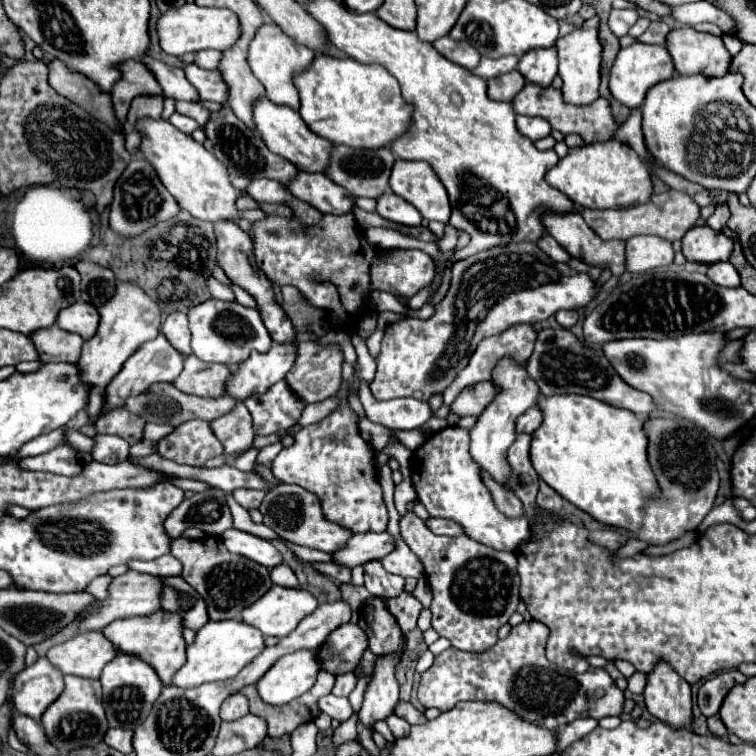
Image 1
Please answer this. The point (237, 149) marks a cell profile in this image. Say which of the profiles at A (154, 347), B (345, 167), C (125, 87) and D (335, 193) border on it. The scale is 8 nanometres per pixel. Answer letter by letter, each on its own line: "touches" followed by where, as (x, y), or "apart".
A: apart
B: apart
C: apart
D: touches (292, 178)

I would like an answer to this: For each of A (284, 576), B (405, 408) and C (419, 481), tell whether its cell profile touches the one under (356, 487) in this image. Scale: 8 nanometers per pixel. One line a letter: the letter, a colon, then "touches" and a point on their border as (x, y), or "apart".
A: apart
B: touches (361, 385)
C: apart

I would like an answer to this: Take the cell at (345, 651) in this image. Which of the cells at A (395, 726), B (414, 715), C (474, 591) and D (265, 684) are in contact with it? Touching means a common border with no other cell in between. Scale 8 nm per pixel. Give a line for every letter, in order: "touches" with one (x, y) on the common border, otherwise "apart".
A: apart
B: apart
C: apart
D: touches (318, 660)

